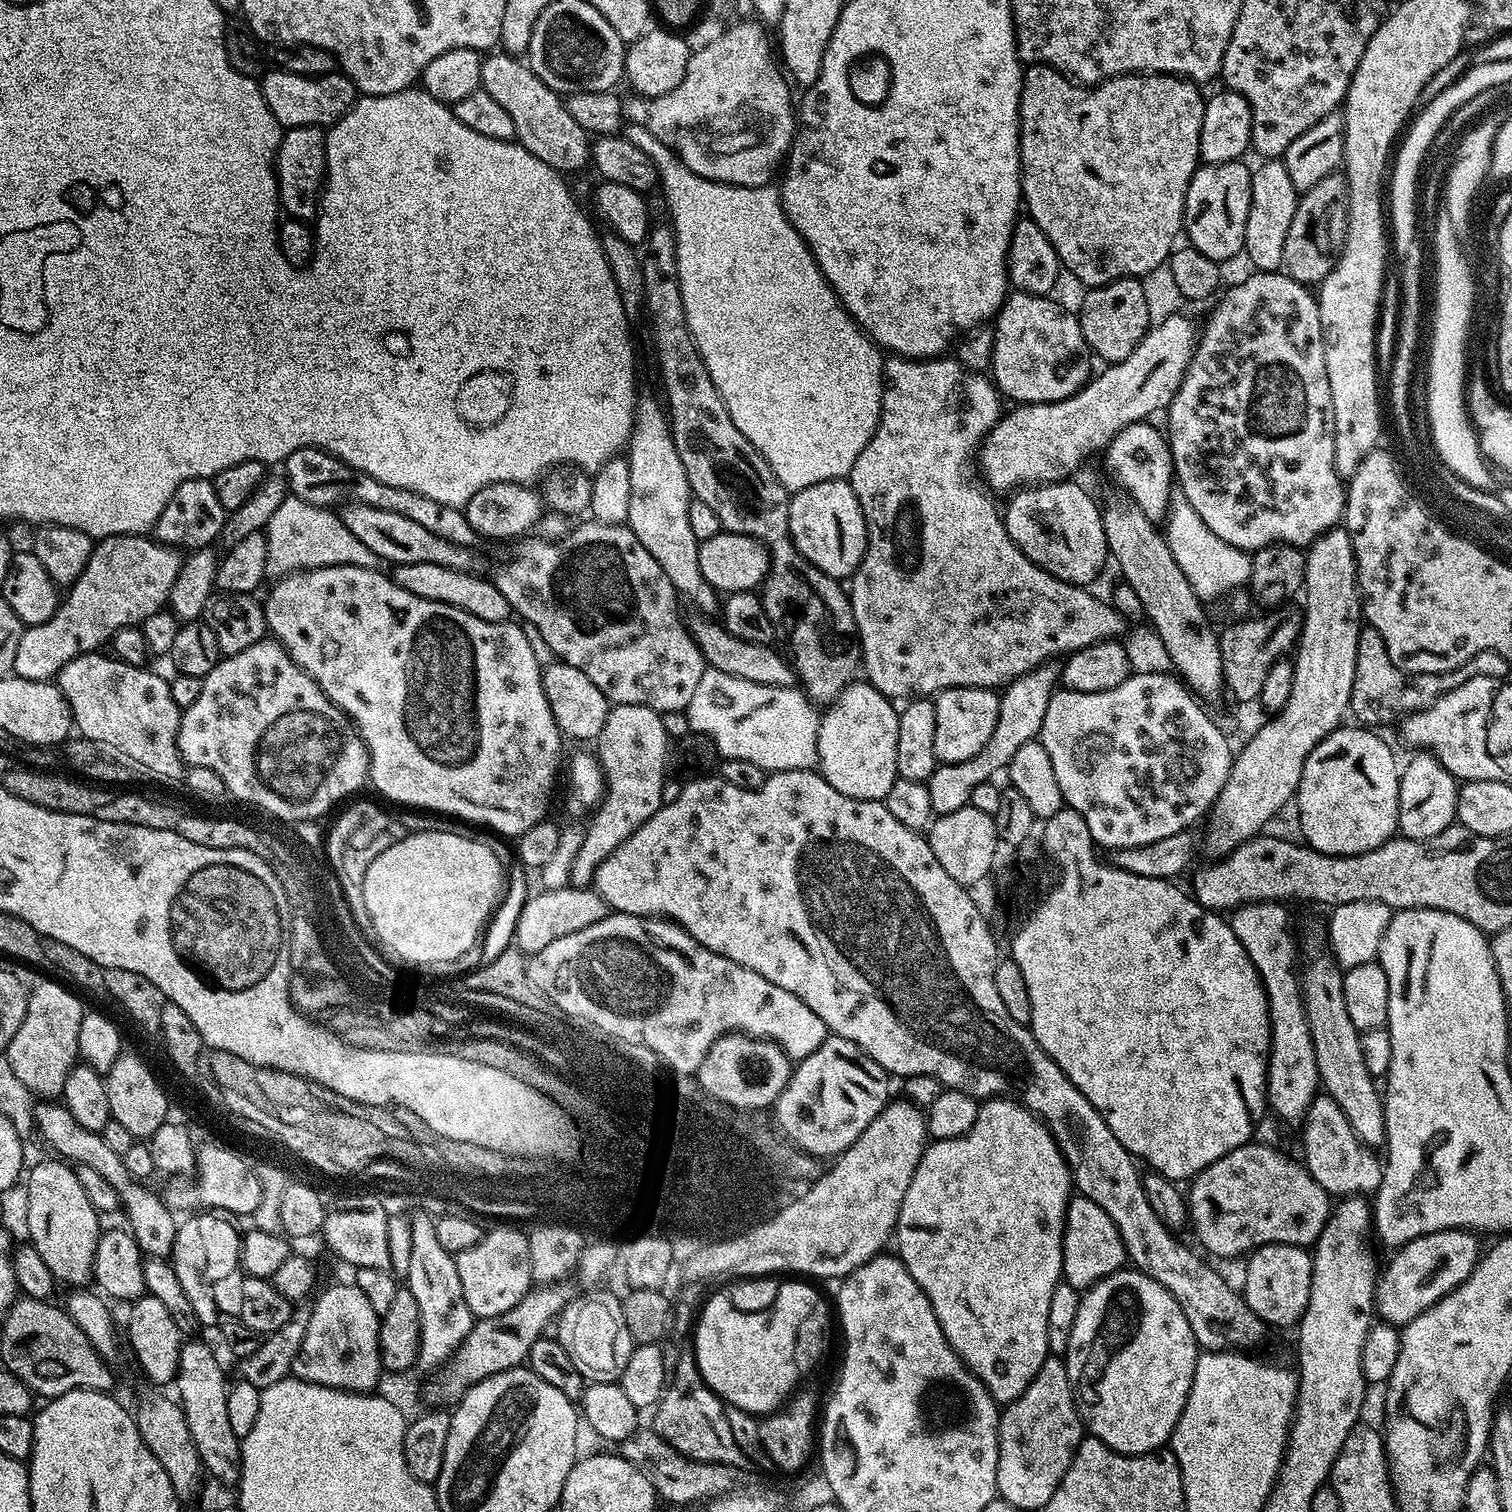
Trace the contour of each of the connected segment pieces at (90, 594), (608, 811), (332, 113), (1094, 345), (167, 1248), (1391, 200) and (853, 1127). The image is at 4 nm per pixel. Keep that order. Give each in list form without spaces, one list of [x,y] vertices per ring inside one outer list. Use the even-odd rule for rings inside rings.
[[[147,535],[103,537],[55,614],[45,624],[25,627],[22,638],[18,638],[13,673],[27,680],[51,681],[74,657],[103,649],[118,629],[143,625],[150,614],[167,605],[181,563],[177,549]]]
[[[617,704],[609,711],[606,726],[602,726],[602,734],[594,741],[594,752],[604,771],[604,798],[591,815],[592,821],[587,821],[585,841],[574,858],[571,883],[575,887],[589,887],[596,879],[598,866],[660,809],[668,744],[670,737],[662,726],[661,713],[629,704]]]
[[[268,70],[259,81],[259,86],[266,98],[266,106],[270,106],[270,114],[274,114],[284,130],[307,124],[331,126],[342,119],[358,99],[357,81],[339,71],[329,72],[326,76],[303,76]]]
[[[1125,278],[1111,280],[1108,284],[1099,284],[1097,288],[1088,288],[1085,291],[1084,301],[1078,307],[1082,334],[1088,343],[1089,353],[1093,357],[1101,356],[1108,364],[1117,364],[1130,354],[1142,342],[1148,333],[1148,296],[1139,279]]]
[[[40,1102],[35,1105],[35,1131],[40,1140],[44,1139],[56,1151],[53,1153],[57,1157],[73,1165],[91,1166],[97,1174],[102,1174],[102,1178],[106,1178],[106,1182],[110,1182],[110,1186],[114,1186],[120,1199],[120,1208],[128,1215],[126,1227],[136,1239],[136,1245],[145,1257],[171,1257],[178,1227],[178,1220],[175,1220],[177,1217],[173,1209],[169,1208],[157,1193],[155,1196],[148,1189],[147,1183],[132,1177],[130,1170],[126,1170],[124,1158],[114,1154],[114,1150],[110,1150],[110,1146],[102,1142],[99,1132],[86,1130],[86,1126],[81,1126],[74,1119],[74,1114],[70,1114],[70,1110],[60,1102]]]
[[[1450,86],[1444,87],[1442,92],[1438,93],[1428,104],[1426,102],[1417,111],[1415,118],[1407,127],[1403,138],[1399,141],[1395,149],[1388,176],[1388,193],[1386,200],[1388,203],[1388,222],[1392,242],[1395,247],[1398,245],[1399,249],[1407,249],[1410,241],[1415,237],[1414,233],[1411,231],[1412,189],[1416,175],[1416,165],[1420,162],[1420,154],[1422,154],[1424,146],[1430,142],[1430,138],[1434,136],[1436,128],[1445,129],[1452,111],[1459,108],[1459,102],[1460,96],[1455,95],[1454,90]]]
[[[829,1035],[814,1054],[793,1067],[792,1076],[774,1105],[775,1127],[785,1140],[809,1155],[835,1158],[855,1142],[889,1103],[888,1080],[889,1073],[870,1054],[846,1038]]]

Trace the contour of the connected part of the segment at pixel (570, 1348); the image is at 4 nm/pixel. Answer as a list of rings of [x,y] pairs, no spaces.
[[[588,1290],[583,1294],[573,1295],[558,1317],[555,1335],[562,1350],[566,1350],[570,1362],[574,1362],[574,1370],[578,1370],[585,1381],[614,1384],[619,1381],[622,1370],[626,1370],[626,1362],[630,1362],[634,1341],[630,1330],[626,1330],[621,1297],[616,1297],[612,1292],[596,1291],[600,1290]]]

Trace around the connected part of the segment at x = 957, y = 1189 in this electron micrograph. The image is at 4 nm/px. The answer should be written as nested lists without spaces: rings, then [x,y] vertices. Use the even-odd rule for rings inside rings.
[[[993,1098],[980,1104],[978,1118],[974,1118],[974,1126],[970,1126],[965,1136],[938,1140],[925,1147],[918,1170],[914,1170],[914,1178],[910,1178],[910,1190],[906,1190],[906,1198],[902,1198],[902,1210],[894,1233],[895,1251],[906,1270],[910,1270],[910,1278],[914,1278],[914,1282],[922,1286],[926,1298],[930,1298],[930,1306],[934,1306],[942,1334],[946,1334],[962,1363],[980,1379],[982,1386],[986,1386],[997,1405],[1006,1406],[1010,1401],[1017,1400],[1050,1354],[1046,1342],[1046,1322],[1050,1314],[1050,1298],[1054,1298],[1054,1290],[1061,1284],[1064,1275],[1064,1219],[1073,1196],[1072,1172],[1044,1121],[1025,1108],[1023,1103],[1011,1098]]]

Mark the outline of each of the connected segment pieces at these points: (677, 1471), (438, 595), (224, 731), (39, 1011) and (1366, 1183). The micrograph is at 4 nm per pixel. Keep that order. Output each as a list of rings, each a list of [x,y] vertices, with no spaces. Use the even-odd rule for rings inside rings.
[[[638,1428],[622,1440],[618,1452],[641,1472],[647,1473],[661,1501],[666,1500],[672,1504],[692,1504],[700,1500],[707,1502],[737,1489],[741,1476],[739,1469],[720,1463],[702,1463],[700,1460],[687,1459],[673,1450],[654,1428],[643,1428]]]
[[[410,562],[395,565],[390,575],[394,583],[402,586],[402,590],[410,590],[410,594],[418,594],[418,598],[449,604],[486,622],[503,624],[513,615],[512,604],[506,602],[506,594],[502,594],[502,590],[498,590],[498,586],[491,579],[483,580],[483,575],[480,574],[434,566],[434,562]]]
[[[275,638],[259,640],[254,642],[254,646],[246,646],[246,650],[238,654],[224,656],[214,666],[214,670],[210,670],[210,674],[202,678],[202,694],[198,694],[194,706],[183,709],[178,730],[178,750],[185,765],[206,766],[209,770],[214,770],[214,774],[222,778],[224,791],[229,797],[233,796],[244,804],[253,804],[254,807],[261,808],[280,820],[290,820],[289,822],[321,818],[320,816],[326,815],[339,800],[347,801],[347,796],[358,791],[368,780],[368,748],[360,733],[356,731],[348,715],[334,702],[330,702],[330,698],[326,698],[326,694],[314,682],[314,678],[310,678],[310,674],[306,674],[296,665],[294,658],[290,658],[288,651]]]
[[[40,982],[29,991],[26,1018],[4,1053],[16,1077],[35,1097],[54,1100],[64,1092],[66,1078],[78,1062],[78,1031],[86,1008],[56,982]]]
[[[1318,1094],[1312,1099],[1312,1105],[1308,1107],[1308,1113],[1304,1115],[1302,1129],[1304,1128],[1304,1156],[1302,1163],[1308,1169],[1308,1173],[1326,1190],[1329,1197],[1347,1198],[1350,1196],[1359,1196],[1361,1194],[1375,1194],[1380,1188],[1380,1183],[1384,1177],[1381,1157],[1376,1157],[1377,1153],[1369,1148],[1354,1134],[1346,1114],[1342,1114],[1342,1106],[1334,1102],[1334,1098],[1327,1094]]]

